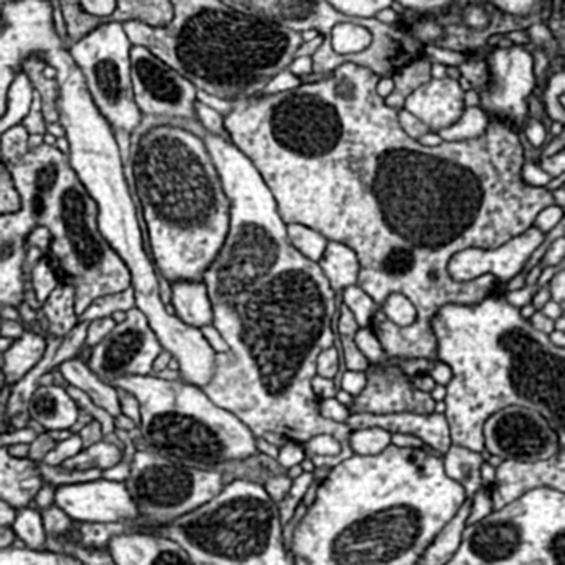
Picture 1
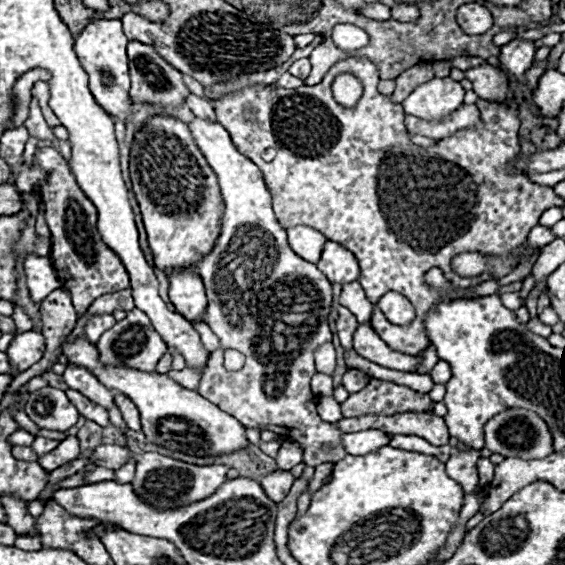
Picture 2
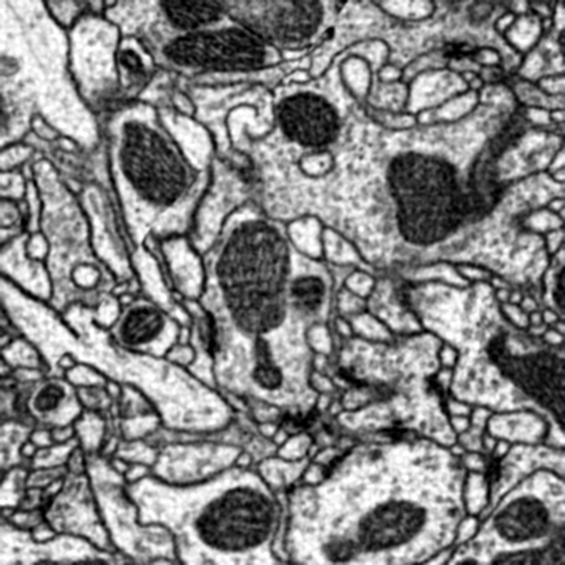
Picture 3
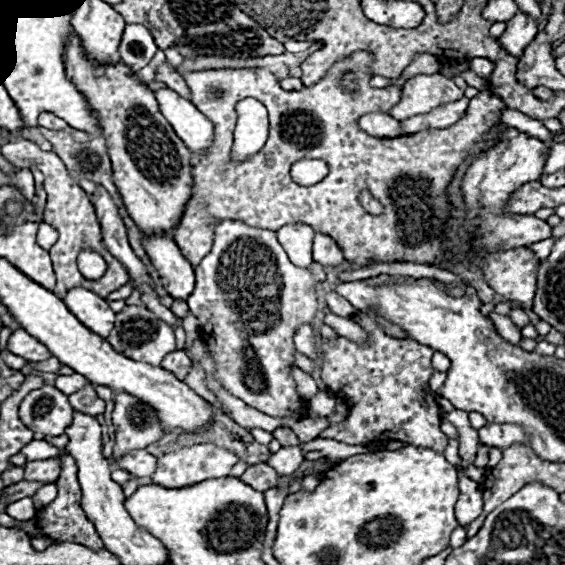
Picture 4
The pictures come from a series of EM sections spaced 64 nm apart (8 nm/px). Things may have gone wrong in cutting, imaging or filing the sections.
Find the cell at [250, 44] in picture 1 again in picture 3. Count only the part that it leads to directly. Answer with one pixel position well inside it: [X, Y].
[169, 13]

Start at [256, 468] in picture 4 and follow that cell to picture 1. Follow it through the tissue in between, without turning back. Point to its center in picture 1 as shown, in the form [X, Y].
[279, 488]

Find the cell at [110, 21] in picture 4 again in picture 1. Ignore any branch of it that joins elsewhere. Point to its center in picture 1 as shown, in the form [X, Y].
[104, 56]

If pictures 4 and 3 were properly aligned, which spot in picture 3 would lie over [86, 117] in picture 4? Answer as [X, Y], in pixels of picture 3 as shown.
[79, 126]

